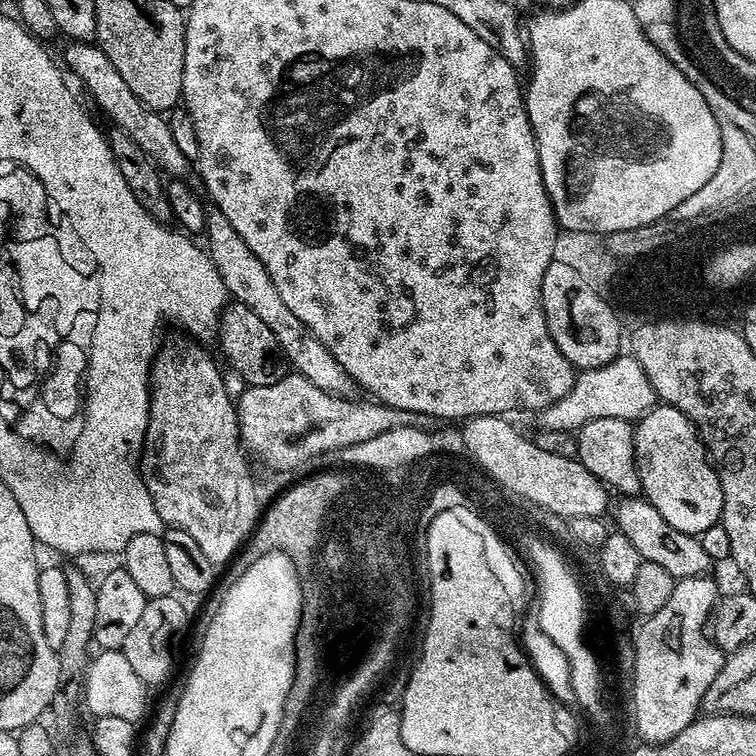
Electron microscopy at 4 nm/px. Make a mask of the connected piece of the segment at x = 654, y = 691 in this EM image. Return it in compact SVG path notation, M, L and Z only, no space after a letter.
M705 574L676 580L666 606L662 606L662 610L654 614L651 624L648 624L648 632L644 632L644 640L640 640L640 676L636 674L636 716L640 721L641 732L650 739L652 746L664 744L682 734L682 730L686 730L686 726L690 726L692 721L697 719L704 695L710 689L715 676L722 670L725 653L719 644L704 633L708 615L712 610L714 612L718 604L716 584L710 577L711 575Z

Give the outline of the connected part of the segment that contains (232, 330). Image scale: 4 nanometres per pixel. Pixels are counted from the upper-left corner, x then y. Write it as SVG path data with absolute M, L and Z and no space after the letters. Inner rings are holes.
M235 302L229 303L220 315L218 341L220 352L228 359L231 371L239 376L245 385L257 388L258 386L274 386L274 382L282 382L282 378L289 375L290 365L284 359L284 351L274 338L270 326L250 310L250 306L242 306Z

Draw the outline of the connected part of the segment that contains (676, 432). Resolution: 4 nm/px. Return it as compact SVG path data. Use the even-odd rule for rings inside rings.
M657 406L640 417L634 428L634 448L637 453L648 452L644 460L644 473L640 480L644 483L643 495L674 526L674 530L682 530L686 534L699 537L701 532L710 530L710 526L721 523L724 515L724 495L720 485L720 473L710 459L710 453L696 431L696 425L688 419L688 415L678 408Z

